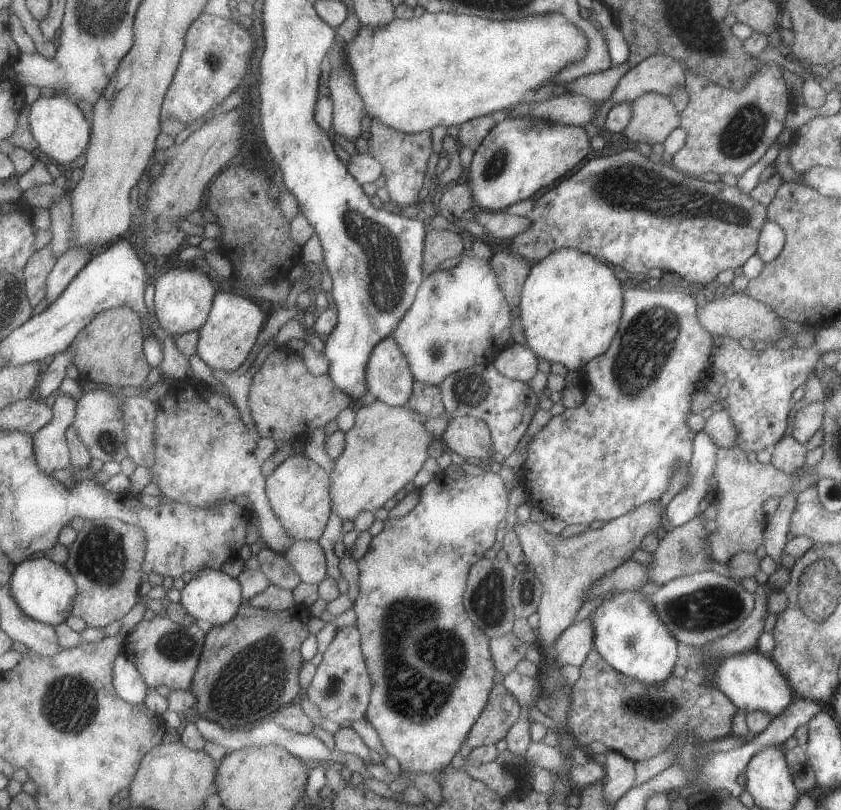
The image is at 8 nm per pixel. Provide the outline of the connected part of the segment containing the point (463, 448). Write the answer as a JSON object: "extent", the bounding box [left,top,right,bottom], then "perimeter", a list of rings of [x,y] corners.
{"extent":[439,415,493,460],"perimeter":[[[469,415],[451,418],[439,440],[444,450],[456,452],[465,460],[487,458],[493,452],[488,426]]]}

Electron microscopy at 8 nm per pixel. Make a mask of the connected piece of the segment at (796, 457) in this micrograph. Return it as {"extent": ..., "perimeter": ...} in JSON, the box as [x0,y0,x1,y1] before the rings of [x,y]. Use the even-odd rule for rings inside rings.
{"extent":[770,436,806,475],"perimeter":[[[792,436],[781,437],[774,445],[770,463],[781,472],[792,475],[805,463],[806,450],[804,445]]]}

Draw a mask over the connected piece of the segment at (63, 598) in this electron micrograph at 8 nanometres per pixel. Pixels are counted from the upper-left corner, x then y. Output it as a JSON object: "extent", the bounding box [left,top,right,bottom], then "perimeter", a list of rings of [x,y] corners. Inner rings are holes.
{"extent":[10,554,79,625],"perimeter":[[[45,554],[33,556],[17,564],[10,585],[17,604],[40,623],[57,625],[69,620],[69,616],[73,615],[72,610],[79,592],[76,578],[67,566],[57,564]]]}

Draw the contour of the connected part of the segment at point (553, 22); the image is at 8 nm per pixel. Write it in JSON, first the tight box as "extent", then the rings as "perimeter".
{"extent":[344,11,587,133],"perimeter":[[[437,11],[407,20],[393,17],[380,29],[360,26],[354,40],[344,43],[344,55],[364,106],[363,114],[379,119],[396,131],[418,133],[434,126],[458,126],[497,110],[511,110],[564,66],[580,61],[587,47],[584,32],[557,11],[505,22]]]}

